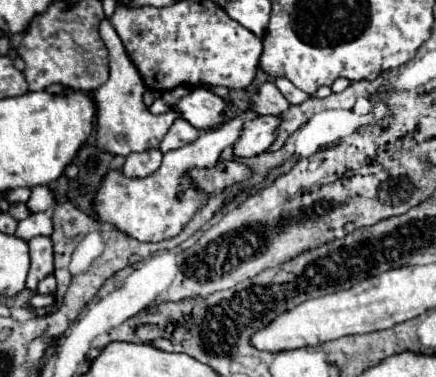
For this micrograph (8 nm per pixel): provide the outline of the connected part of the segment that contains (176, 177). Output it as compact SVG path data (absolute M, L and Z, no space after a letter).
M246 109L244 113L224 121L218 129L200 131L200 137L180 149L168 151L162 159L162 165L158 171L144 179L128 179L122 175L122 171L110 171L102 179L96 197L94 197L94 213L102 223L114 225L116 229L128 233L134 239L140 241L164 241L170 237L176 237L182 227L194 217L194 213L200 209L204 195L196 191L190 183L190 179L184 177L184 171L192 167L212 167L220 159L220 153L224 147L232 145L236 137L240 137L242 127L246 121L256 119L258 113L252 109Z

